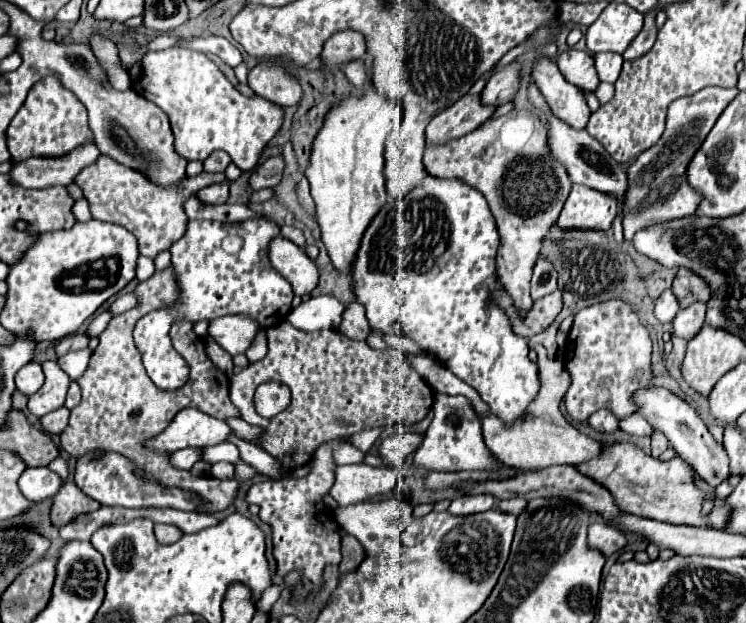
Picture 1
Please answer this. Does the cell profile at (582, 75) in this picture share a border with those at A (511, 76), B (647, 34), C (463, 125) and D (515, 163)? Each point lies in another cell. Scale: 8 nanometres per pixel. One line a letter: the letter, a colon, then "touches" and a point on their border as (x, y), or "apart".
A: apart
B: apart
C: apart
D: apart

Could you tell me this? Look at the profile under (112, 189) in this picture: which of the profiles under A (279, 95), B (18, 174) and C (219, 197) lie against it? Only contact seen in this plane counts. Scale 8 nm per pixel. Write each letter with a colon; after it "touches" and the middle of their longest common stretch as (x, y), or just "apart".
A: apart
B: touches (85, 167)
C: touches (210, 185)

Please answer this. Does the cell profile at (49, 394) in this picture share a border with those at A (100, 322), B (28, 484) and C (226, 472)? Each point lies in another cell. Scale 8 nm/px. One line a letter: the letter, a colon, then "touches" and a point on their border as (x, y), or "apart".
A: apart
B: apart
C: apart

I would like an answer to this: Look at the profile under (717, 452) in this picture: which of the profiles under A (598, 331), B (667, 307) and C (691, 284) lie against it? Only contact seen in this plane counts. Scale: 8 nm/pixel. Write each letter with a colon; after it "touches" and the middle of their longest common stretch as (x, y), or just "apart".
A: touches (633, 393)
B: apart
C: apart

